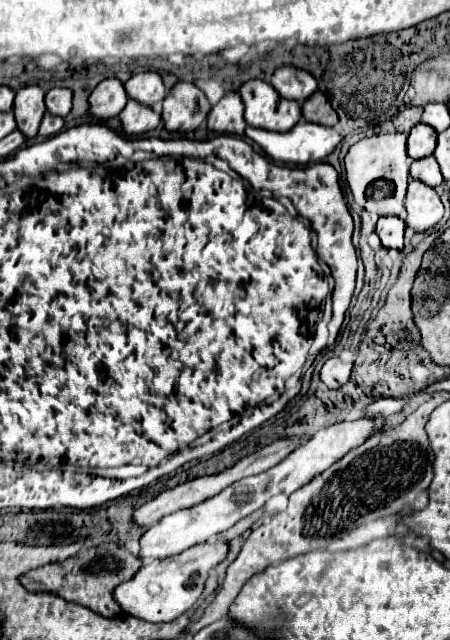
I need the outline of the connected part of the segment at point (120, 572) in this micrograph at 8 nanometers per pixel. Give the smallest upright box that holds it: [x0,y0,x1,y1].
[19,544,141,616]

